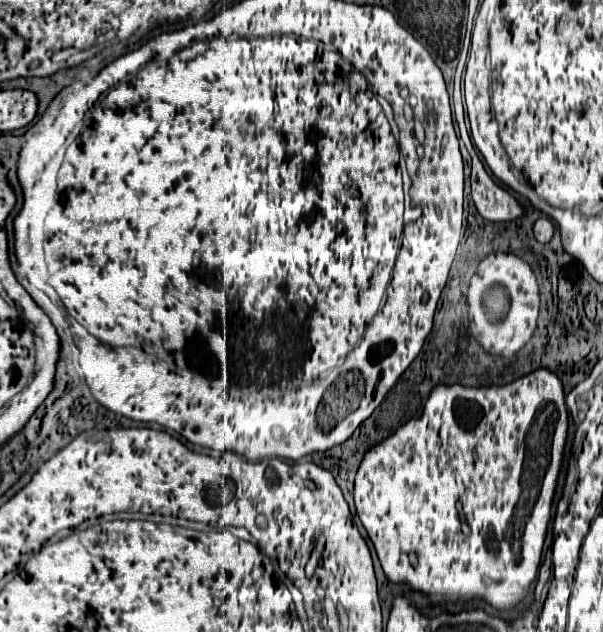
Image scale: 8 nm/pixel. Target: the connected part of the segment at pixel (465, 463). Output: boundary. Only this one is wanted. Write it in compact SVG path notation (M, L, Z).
M546 368L534 370L532 374L526 374L506 386L486 386L486 388L468 388L460 384L436 386L426 402L422 416L406 422L390 438L386 438L384 442L368 450L356 474L356 484L354 484L356 512L370 540L374 542L374 548L378 552L386 578L394 584L406 584L410 588L430 594L434 604L440 604L444 600L460 600L460 598L462 600L484 598L488 604L492 604L498 610L508 610L516 606L524 598L524 592L530 588L530 584L536 580L536 574L538 574L542 544L548 530L552 498L554 498L556 480L562 464L562 452L566 444L566 432L568 432L568 410L564 402L562 382L558 380L556 374L552 374Z

